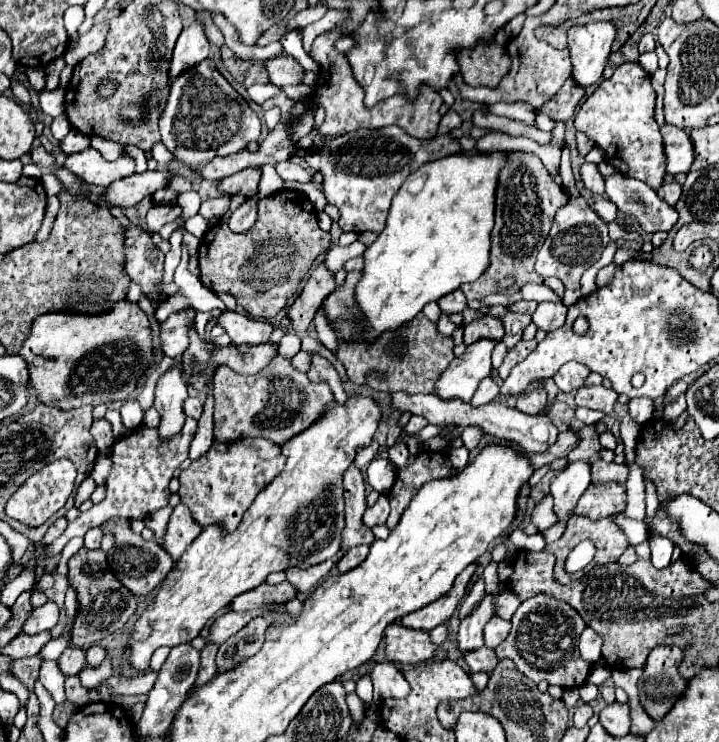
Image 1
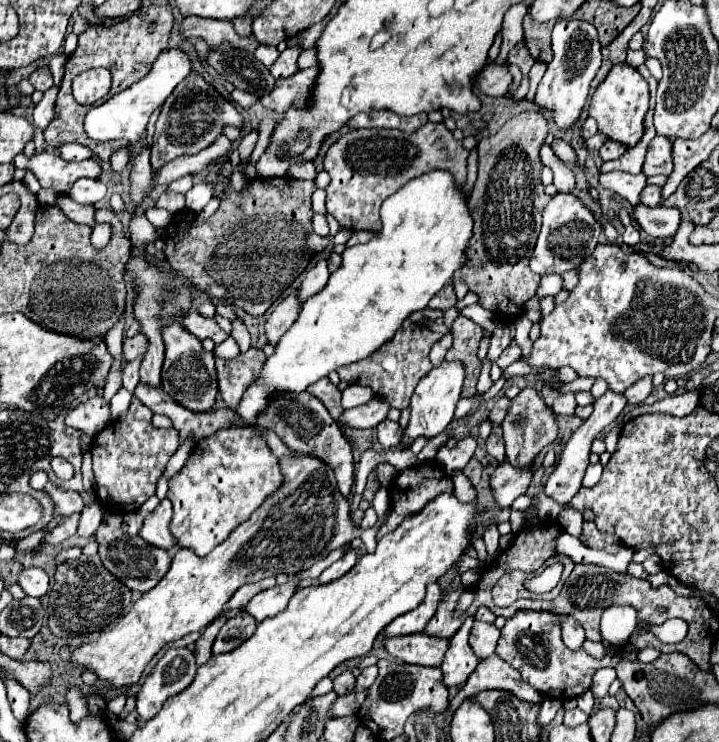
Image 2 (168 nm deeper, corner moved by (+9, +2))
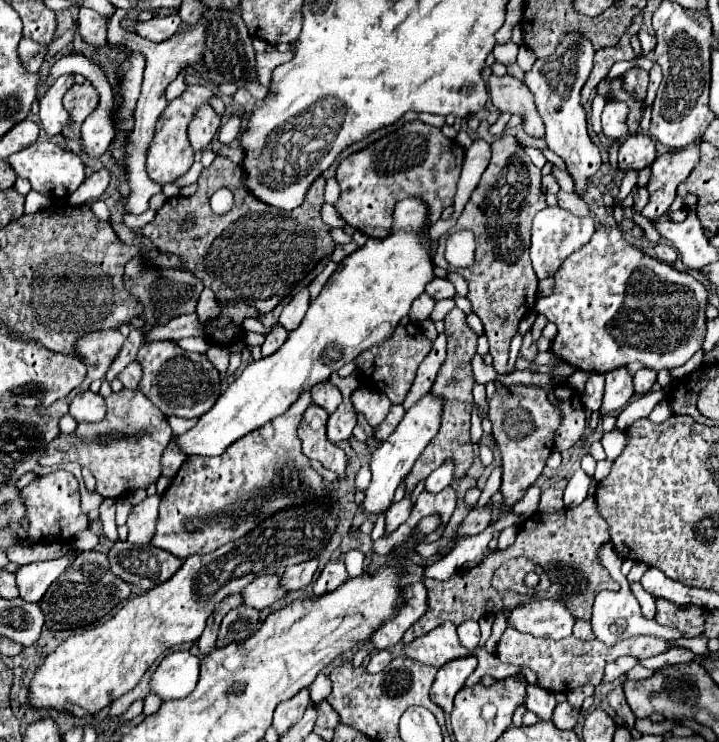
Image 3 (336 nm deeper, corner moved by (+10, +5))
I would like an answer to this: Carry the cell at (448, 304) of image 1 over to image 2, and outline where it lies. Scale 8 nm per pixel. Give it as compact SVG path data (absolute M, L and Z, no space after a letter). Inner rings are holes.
M446 284L446 288L442 288L442 292L438 292L438 296L434 296L434 300L430 300L428 308L438 308L438 310L448 310L456 304L456 294L454 294L454 286Z

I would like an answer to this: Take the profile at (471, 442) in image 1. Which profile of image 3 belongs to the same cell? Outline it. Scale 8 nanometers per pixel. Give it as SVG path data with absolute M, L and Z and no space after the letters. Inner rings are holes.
M447 461L445 465L437 467L437 469L425 479L425 491L429 491L429 493L439 493L439 491L443 491L443 489L451 483L451 479L453 479L453 463Z

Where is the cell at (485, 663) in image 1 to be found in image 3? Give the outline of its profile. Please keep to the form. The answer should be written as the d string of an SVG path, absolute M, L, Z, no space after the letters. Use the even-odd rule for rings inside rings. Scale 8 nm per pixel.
M533 685L527 687L527 709L533 711L537 717L541 717L541 721L551 721L555 707L557 707L557 701L551 691L545 691Z

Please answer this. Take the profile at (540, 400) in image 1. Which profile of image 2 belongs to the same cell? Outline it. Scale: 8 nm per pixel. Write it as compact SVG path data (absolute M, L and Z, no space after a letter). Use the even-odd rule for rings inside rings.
M532 386L520 390L520 394L512 400L512 406L502 420L504 442L506 442L506 458L512 466L528 466L534 462L536 454L550 442L554 442L558 434L558 424L554 412L542 402L538 392Z

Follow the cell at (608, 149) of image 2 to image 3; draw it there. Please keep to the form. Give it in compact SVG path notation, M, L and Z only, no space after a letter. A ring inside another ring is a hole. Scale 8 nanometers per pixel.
M629 135L619 147L619 169L645 169L655 161L655 143L647 135Z

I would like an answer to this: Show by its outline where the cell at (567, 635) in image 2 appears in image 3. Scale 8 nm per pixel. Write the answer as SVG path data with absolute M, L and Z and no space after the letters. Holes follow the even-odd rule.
M535 599L531 603L521 603L511 609L507 627L533 637L563 639L569 637L575 625L575 617L569 613L565 603L555 599Z

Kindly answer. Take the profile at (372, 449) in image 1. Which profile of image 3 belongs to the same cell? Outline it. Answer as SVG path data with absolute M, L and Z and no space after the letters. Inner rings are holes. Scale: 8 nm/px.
M317 383L317 387L313 387L313 403L323 407L327 413L335 411L341 399L341 391L331 383Z

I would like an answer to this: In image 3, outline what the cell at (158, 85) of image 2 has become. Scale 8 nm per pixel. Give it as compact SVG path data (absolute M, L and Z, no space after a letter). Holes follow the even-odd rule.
M105 85L103 91L99 91L99 95L101 95L101 101L99 101L97 109L81 125L83 151L93 159L99 159L105 153L105 149L109 147L109 143L113 141L113 137L115 137L111 87Z

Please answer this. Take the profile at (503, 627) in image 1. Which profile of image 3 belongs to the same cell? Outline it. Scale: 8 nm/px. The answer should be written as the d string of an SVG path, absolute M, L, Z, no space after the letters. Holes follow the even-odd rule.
M463 621L459 627L457 627L457 635L459 635L459 641L469 649L469 651L475 651L477 645L479 645L479 623L477 621Z

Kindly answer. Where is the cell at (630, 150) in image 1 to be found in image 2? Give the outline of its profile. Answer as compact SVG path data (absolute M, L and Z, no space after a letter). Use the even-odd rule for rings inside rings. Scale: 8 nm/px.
M618 64L608 78L594 90L588 114L598 122L598 132L608 140L616 140L626 148L634 148L644 134L644 116L648 110L648 82L628 64Z

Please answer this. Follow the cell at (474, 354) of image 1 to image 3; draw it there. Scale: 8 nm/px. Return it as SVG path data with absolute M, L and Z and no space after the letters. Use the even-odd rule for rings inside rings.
M431 393L423 395L403 417L403 421L399 423L399 427L395 429L393 435L389 435L371 455L369 467L371 467L371 483L365 489L365 499L361 503L363 513L367 515L379 515L385 513L391 503L393 503L393 495L397 491L397 487L401 485L401 481L407 477L407 473L413 469L415 461L419 459L419 455L423 453L423 449L429 445L429 441L437 435L437 429L441 425L441 397L433 397Z

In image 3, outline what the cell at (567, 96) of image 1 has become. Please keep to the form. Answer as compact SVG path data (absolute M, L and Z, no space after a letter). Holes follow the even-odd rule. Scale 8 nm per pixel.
M511 135L497 137L495 143L491 145L491 149L493 149L491 163L485 169L485 173L483 173L477 189L473 191L471 199L467 201L463 213L459 215L457 223L447 233L443 233L439 237L439 249L437 249L437 255L435 255L435 265L443 267L447 271L457 271L459 275L465 277L467 287L469 287L467 299L471 301L471 309L483 321L485 335L487 335L489 345L491 345L489 353L493 355L493 369L499 375L507 375L509 373L507 361L509 361L509 343L511 343L511 337L517 333L519 321L533 307L533 303L537 299L537 277L535 277L533 267L531 267L531 261L529 261L529 229L531 229L531 221L533 221L535 213L541 211L541 209L545 209L547 203L545 203L545 193L541 191L541 169L531 163L531 159L523 151L523 147L515 141L515 137L511 137ZM459 229L471 229L475 233L475 239L477 239L475 263L469 269L451 267L445 261L445 239L451 233L459 231Z

